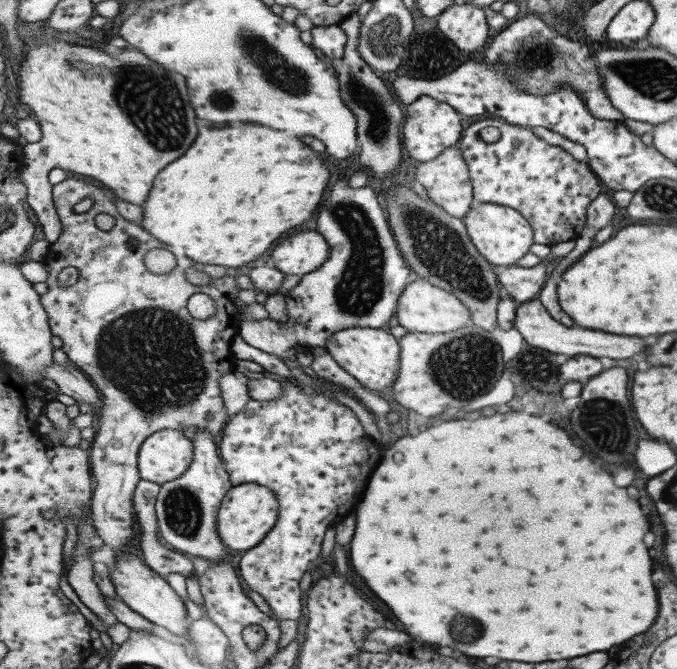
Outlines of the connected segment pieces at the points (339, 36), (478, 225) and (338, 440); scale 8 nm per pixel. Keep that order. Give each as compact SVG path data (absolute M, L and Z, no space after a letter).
M340 25L318 26L311 31L311 44L328 60L345 56L349 36Z
M476 202L463 219L479 252L492 265L513 267L535 244L535 229L518 210L492 203Z
M293 378L281 379L283 383L283 393L285 396L279 398L279 400L271 401L256 401L252 399L242 412L239 414L231 415L231 420L225 426L220 437L218 437L218 443L220 448L220 454L222 455L223 461L225 461L225 466L227 471L231 475L231 481L233 481L234 486L243 485L246 483L257 483L263 486L271 487L271 490L277 493L279 497L279 502L281 502L281 512L279 512L279 522L275 524L275 528L267 534L265 541L262 544L255 546L254 549L249 549L241 558L239 562L240 576L245 584L247 584L255 592L263 596L264 600L270 605L272 612L274 613L272 618L281 622L281 620L294 620L298 621L301 614L303 614L303 590L301 590L301 580L303 576L309 572L309 568L313 565L313 562L321 556L321 550L323 550L323 540L325 540L325 534L329 527L336 526L335 522L341 522L353 508L355 504L359 502L359 496L365 492L369 480L371 480L371 474L375 472L375 468L379 466L381 462L381 448L375 440L371 440L365 432L365 428L361 426L359 418L355 416L349 407L337 402L337 400L332 400L325 396L321 392L316 392L311 388L311 386L306 386L305 384L299 384Z

